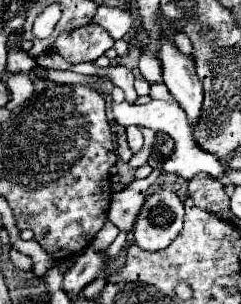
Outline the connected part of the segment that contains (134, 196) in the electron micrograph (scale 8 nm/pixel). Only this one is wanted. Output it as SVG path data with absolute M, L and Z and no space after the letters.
M162 167L153 169L148 178L132 182L122 192L112 192L112 202L108 210L108 218L112 224L126 232L132 230L132 224L135 224L138 212L146 200L146 186L154 184L162 170Z

